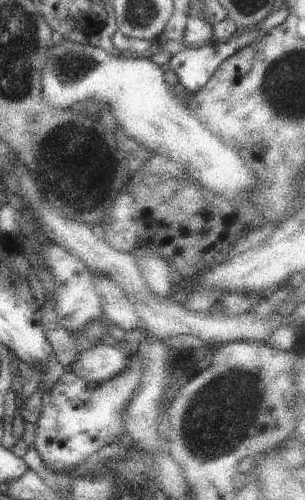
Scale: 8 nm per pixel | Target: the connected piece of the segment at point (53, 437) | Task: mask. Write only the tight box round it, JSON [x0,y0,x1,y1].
[32,353,144,474]

